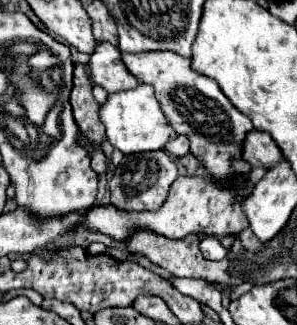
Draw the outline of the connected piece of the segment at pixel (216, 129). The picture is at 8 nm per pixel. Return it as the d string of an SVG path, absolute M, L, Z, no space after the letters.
M147 52L147 54L123 54L127 70L155 88L155 96L161 104L163 114L177 134L187 134L191 140L191 152L201 164L207 166L209 174L223 182L231 174L231 158L241 158L243 136L253 128L251 120L241 114L221 92L213 78L207 78L191 68L191 60L171 52Z

